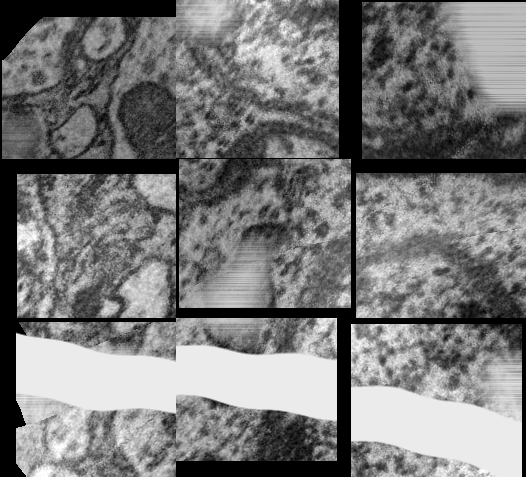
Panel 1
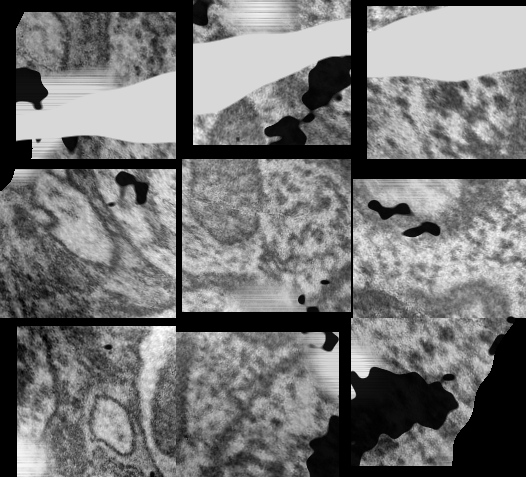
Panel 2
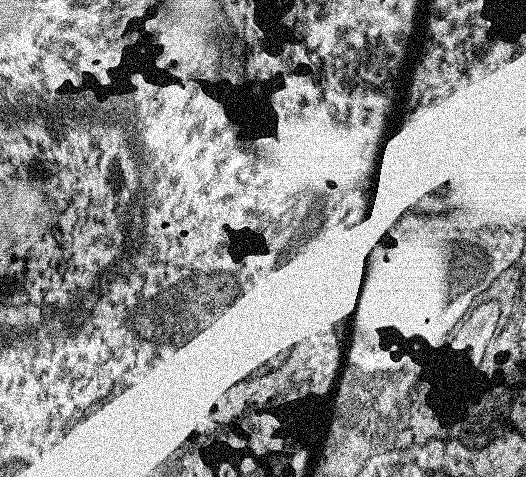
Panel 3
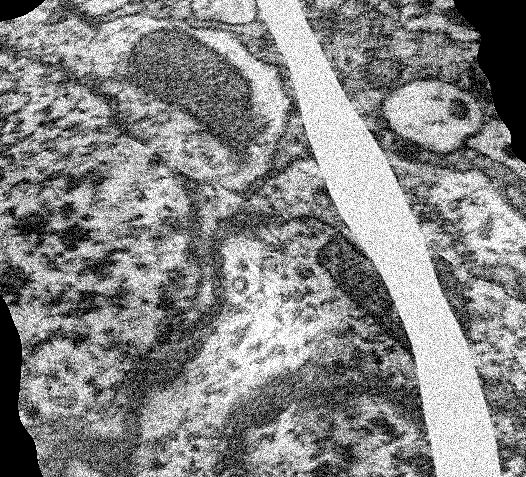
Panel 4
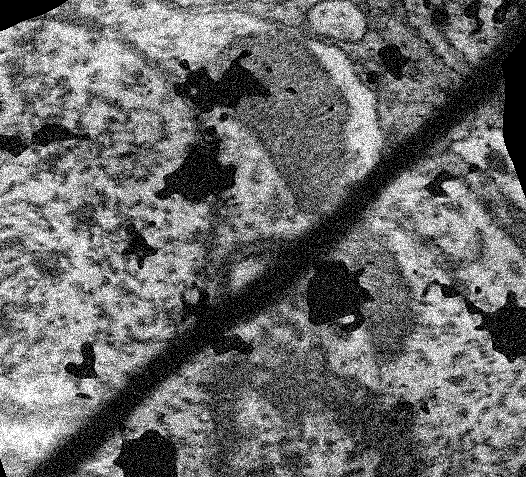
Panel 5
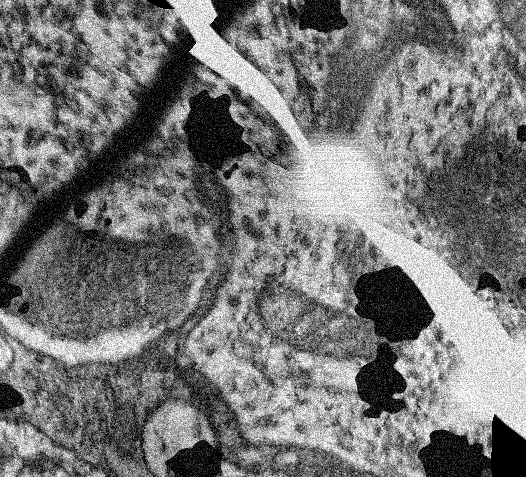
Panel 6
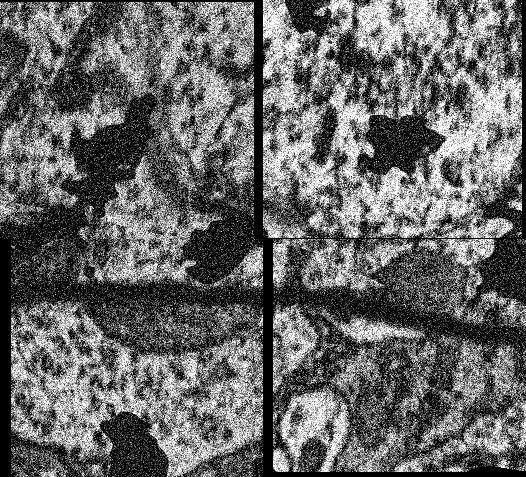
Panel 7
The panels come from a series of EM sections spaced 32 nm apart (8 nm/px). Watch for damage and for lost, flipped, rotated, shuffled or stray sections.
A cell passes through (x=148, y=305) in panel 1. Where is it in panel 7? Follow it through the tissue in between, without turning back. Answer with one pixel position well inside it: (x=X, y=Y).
(x=314, y=426)

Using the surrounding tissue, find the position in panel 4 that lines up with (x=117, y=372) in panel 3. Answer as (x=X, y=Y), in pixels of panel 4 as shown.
(x=502, y=309)

